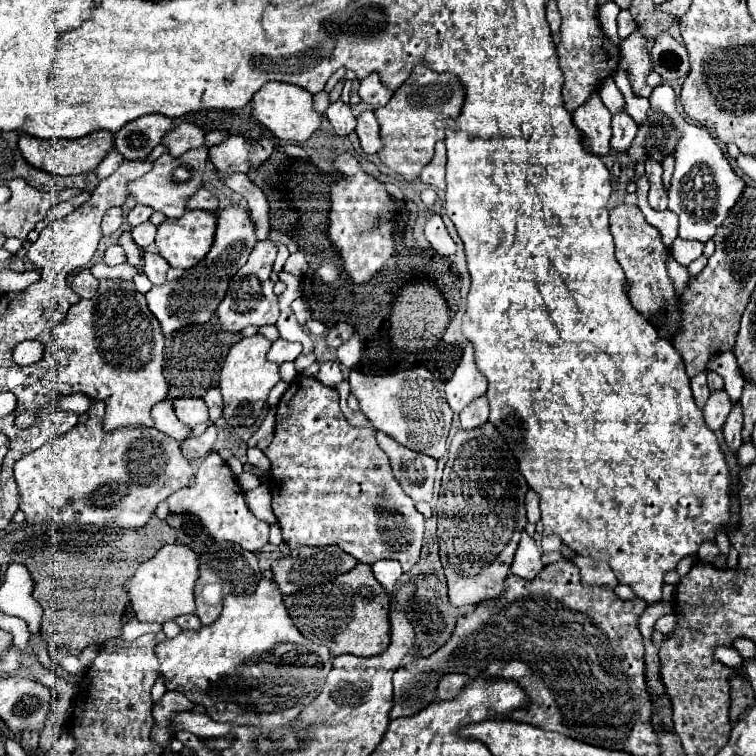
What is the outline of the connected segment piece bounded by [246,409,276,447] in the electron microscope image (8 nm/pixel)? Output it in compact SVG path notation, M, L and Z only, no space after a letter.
M270 409L270 411L268 411L268 415L264 417L262 425L258 427L258 431L256 431L248 441L246 441L246 445L248 445L248 447L256 447L260 439L264 439L266 435L270 435L270 433L274 431L274 423L276 423L276 421L274 421L274 415L276 415L276 411L274 411L274 409Z

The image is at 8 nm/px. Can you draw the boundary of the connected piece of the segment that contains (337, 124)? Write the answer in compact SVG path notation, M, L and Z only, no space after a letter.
M342 101L332 103L332 105L326 109L326 117L328 117L328 121L332 123L332 127L334 127L334 131L336 131L338 135L348 135L348 133L354 131L354 127L356 127L356 117L354 117L350 105L346 105L346 103L342 103Z

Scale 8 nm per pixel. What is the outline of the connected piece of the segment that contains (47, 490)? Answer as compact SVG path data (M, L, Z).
M92 401L88 419L58 439L24 455L14 465L26 527L56 521L70 527L140 529L156 505L190 483L194 471L176 439L154 427L104 431L104 401Z

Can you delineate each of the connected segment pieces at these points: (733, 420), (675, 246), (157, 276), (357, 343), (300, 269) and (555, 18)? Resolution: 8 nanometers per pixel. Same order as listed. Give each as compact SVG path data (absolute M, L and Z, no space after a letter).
M736 403L724 423L724 439L732 447L732 451L738 451L738 447L742 443L740 431L742 431L742 407L740 407L740 403Z
M676 239L672 243L672 257L680 265L684 265L684 267L688 267L702 253L704 253L704 243L700 243L700 241L682 241L682 239Z
M144 253L142 257L142 265L144 265L144 273L148 275L148 279L154 285L162 285L166 271L168 271L168 263L158 255L158 253Z
M354 335L348 343L344 343L340 349L338 349L338 361L352 369L358 361L360 361L360 353L362 353L362 339L358 335Z
M302 251L292 253L285 262L284 270L296 276L304 276L308 271L308 261Z
M548 1L546 21L548 21L548 25L550 25L550 31L552 31L554 39L558 41L558 33L560 33L560 13L558 13L558 7L556 7L556 1Z

